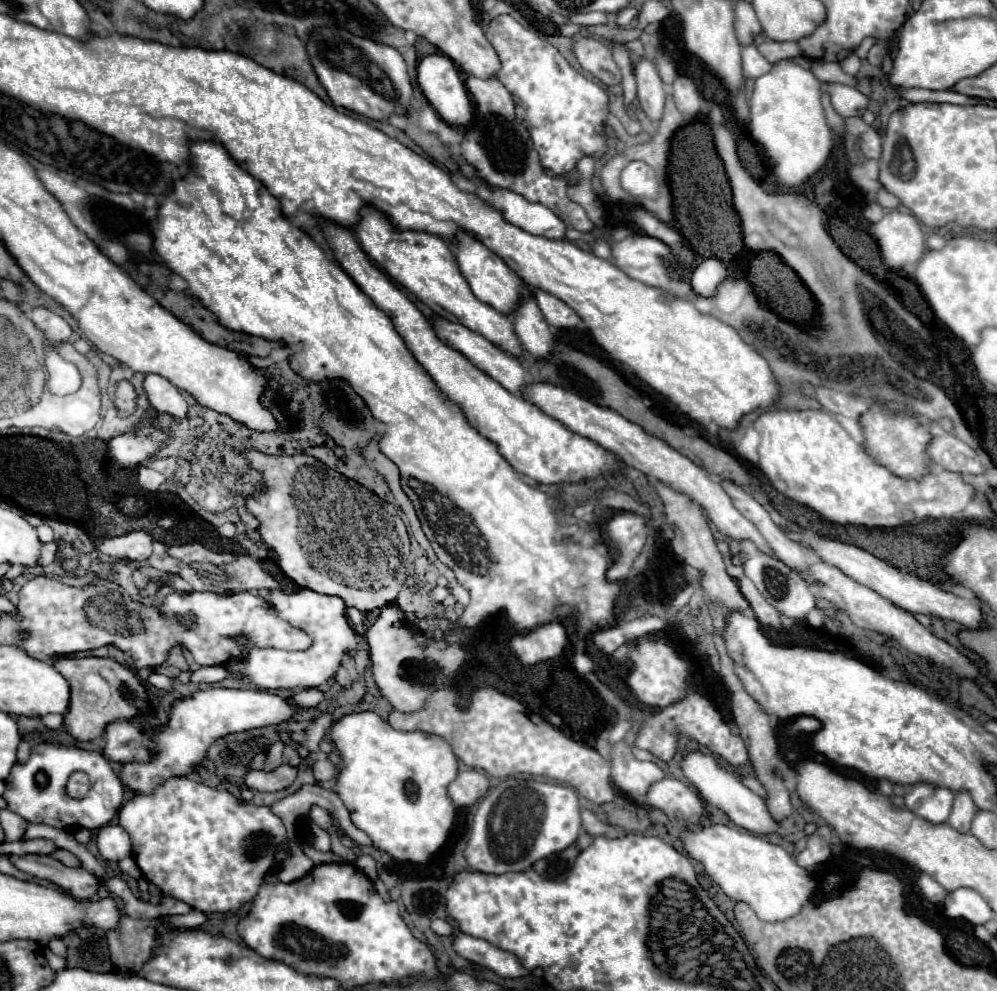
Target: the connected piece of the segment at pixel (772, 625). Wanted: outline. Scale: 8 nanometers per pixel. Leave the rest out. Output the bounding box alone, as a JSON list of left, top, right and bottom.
[718,542,782,630]

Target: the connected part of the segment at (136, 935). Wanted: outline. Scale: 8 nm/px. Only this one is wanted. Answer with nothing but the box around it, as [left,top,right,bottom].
[106,916,156,972]

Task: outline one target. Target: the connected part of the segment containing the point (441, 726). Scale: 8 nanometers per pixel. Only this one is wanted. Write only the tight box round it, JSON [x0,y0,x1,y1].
[388,686,618,804]

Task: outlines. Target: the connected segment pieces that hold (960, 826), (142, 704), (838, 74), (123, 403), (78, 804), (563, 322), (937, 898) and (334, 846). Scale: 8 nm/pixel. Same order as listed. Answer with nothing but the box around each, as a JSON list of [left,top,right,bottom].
[[948,792,976,834],[54,658,152,742],[810,62,858,86],[116,382,136,416],[4,742,124,830],[534,288,580,328],[918,874,946,904],[331,834,357,863]]

